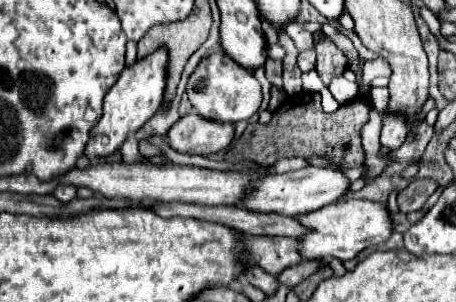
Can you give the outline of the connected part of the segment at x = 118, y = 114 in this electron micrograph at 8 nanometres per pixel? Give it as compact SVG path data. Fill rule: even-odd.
M157 49L157 53L137 59L133 65L123 69L121 77L103 99L103 117L91 129L91 135L85 147L85 155L89 159L111 155L113 151L121 147L121 143L127 139L131 131L137 131L147 119L155 115L155 111L161 107L165 97L167 65L169 65L169 53L165 53L165 49Z

